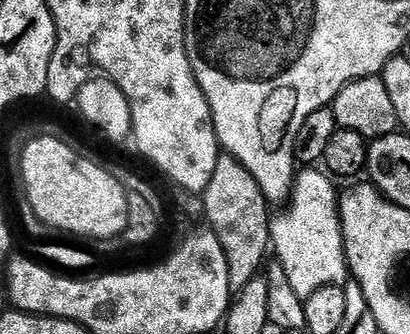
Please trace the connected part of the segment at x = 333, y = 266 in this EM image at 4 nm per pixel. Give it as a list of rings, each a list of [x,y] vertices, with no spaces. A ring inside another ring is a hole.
[[[308,168],[297,173],[290,201],[283,207],[285,210],[271,219],[271,245],[274,247],[274,254],[280,257],[277,258],[278,264],[285,270],[291,288],[302,299],[318,292],[318,288],[344,286],[350,278],[348,255],[344,253],[344,230],[340,227],[340,203],[338,193],[332,185],[333,179],[319,169]]]

